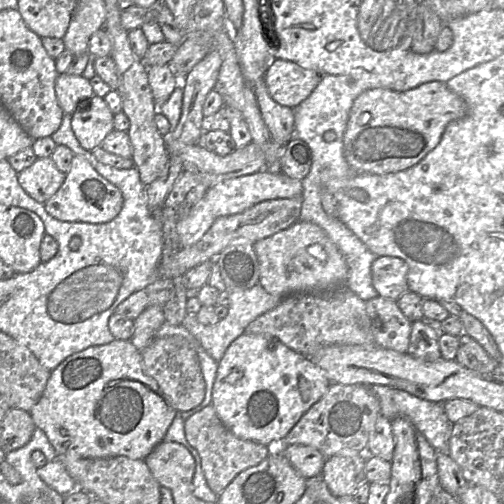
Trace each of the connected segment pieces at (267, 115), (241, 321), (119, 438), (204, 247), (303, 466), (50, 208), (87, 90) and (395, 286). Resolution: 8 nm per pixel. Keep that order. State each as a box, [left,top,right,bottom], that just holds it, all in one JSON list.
[[251,78,294,147],[182,283,283,361],[29,340,179,460],[162,196,302,279],[282,443,326,479],[44,155,122,224],[54,73,94,114],[372,256,408,301]]

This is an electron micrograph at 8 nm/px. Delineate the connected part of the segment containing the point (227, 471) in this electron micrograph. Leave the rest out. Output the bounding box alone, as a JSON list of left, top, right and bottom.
[184,404,271,495]

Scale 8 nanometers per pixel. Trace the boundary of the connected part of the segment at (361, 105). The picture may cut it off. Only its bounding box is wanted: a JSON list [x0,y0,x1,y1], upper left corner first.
[343,81,467,175]

